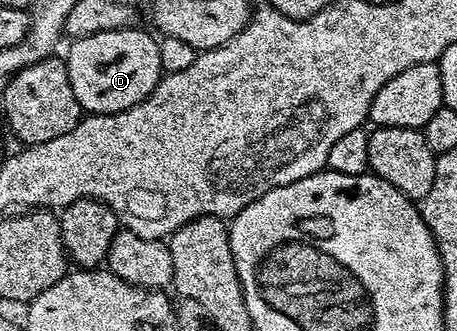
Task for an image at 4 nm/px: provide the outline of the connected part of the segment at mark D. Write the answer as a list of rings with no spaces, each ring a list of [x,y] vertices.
[[[140,29],[98,32],[71,43],[66,53],[68,75],[81,111],[89,115],[117,114],[154,92],[162,77],[160,44]]]

